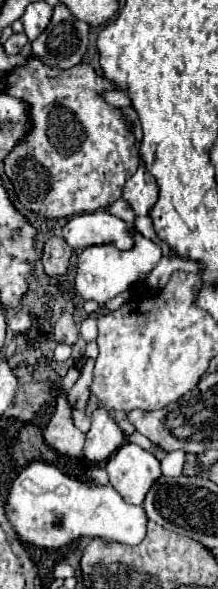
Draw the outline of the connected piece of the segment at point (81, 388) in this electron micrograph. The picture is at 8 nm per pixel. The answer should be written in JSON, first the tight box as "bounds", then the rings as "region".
{"bounds":[69,360,93,410],"region":[[[89,360],[83,366],[79,380],[69,390],[69,402],[73,404],[73,408],[77,408],[77,410],[85,410],[87,408],[87,398],[91,396],[91,392],[89,392],[91,382],[93,382],[93,360]]]}

